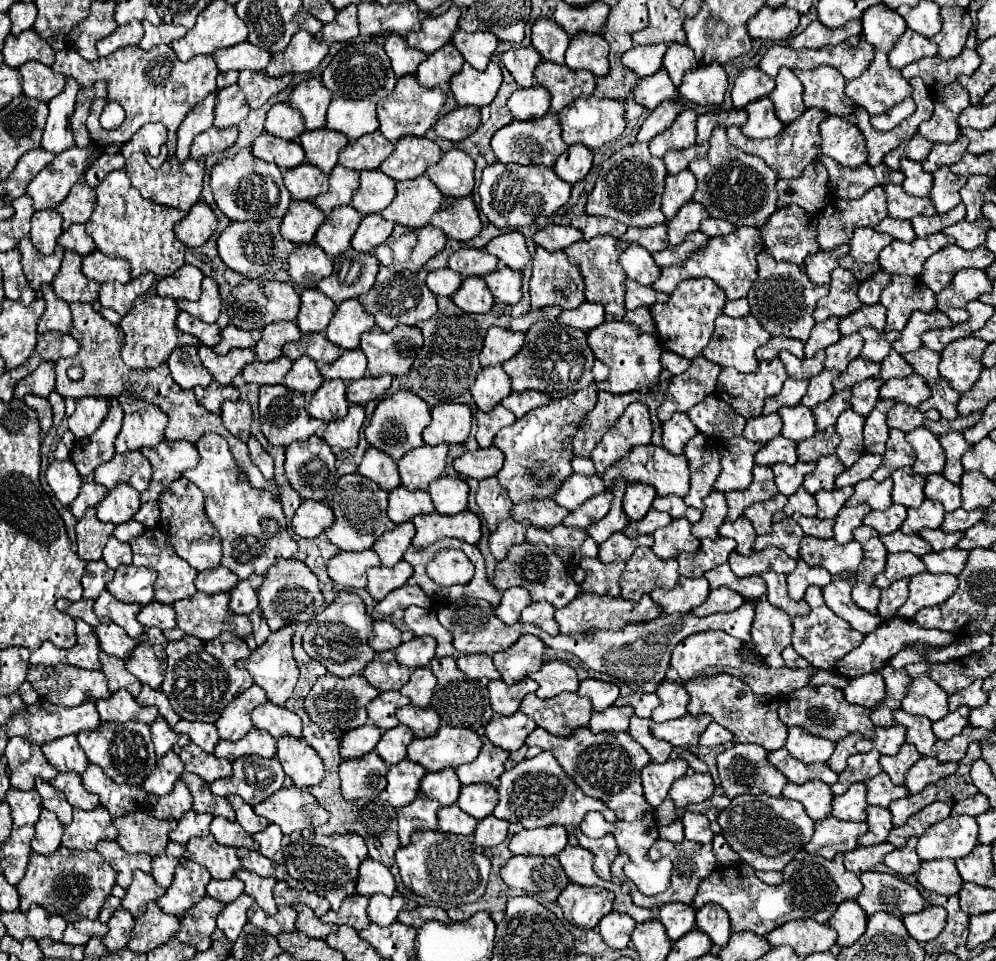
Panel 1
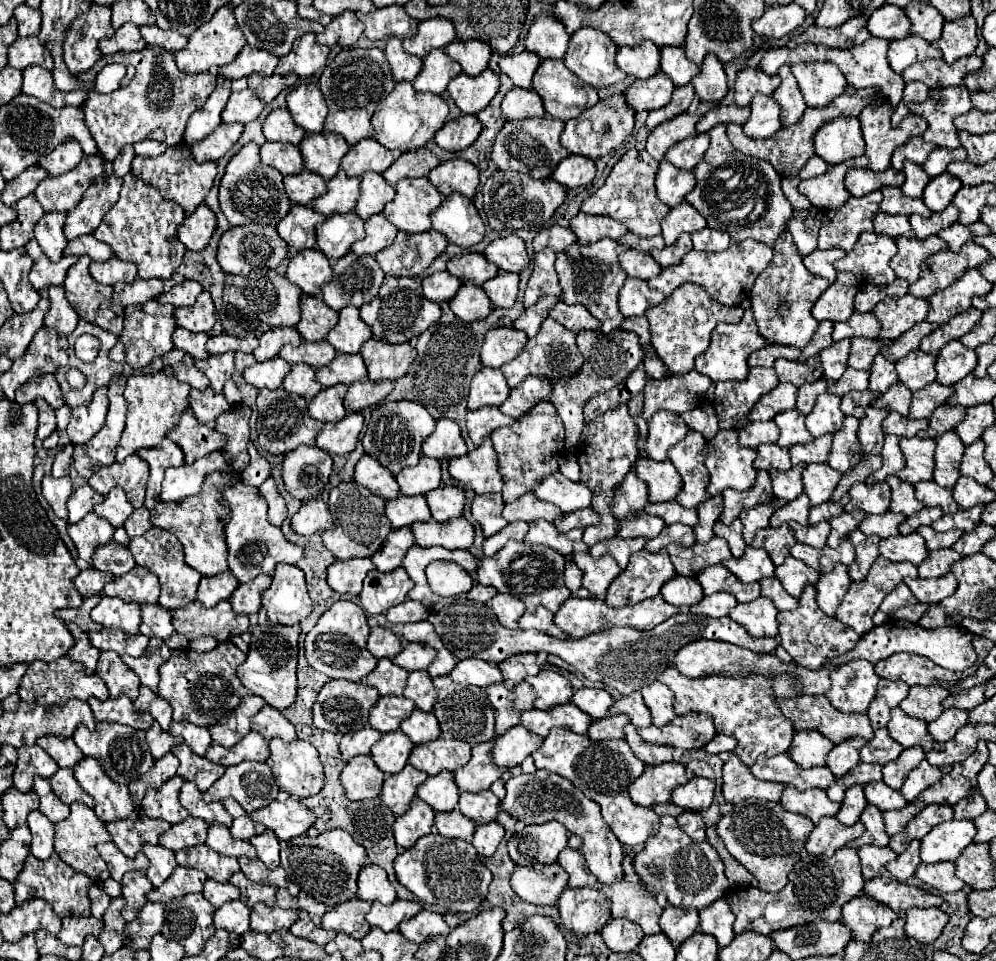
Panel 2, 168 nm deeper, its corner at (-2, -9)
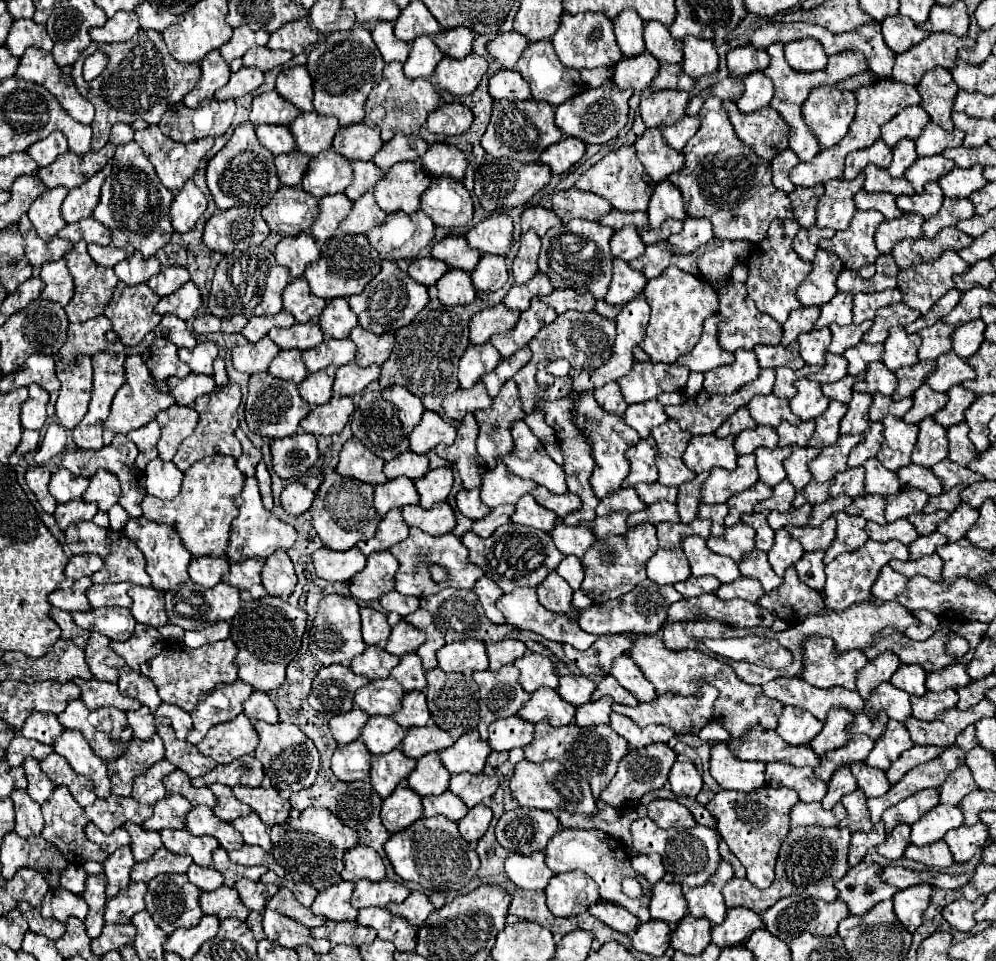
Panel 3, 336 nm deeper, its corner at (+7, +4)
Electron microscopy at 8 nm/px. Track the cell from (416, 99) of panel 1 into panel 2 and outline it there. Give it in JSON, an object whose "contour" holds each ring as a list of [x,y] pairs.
{"contour":[[[398,82],[394,92],[378,104],[372,116],[372,128],[376,132],[374,138],[394,154],[410,152],[426,146],[426,142],[444,126],[446,116],[448,104],[442,96],[430,92],[416,92],[410,82]]]}

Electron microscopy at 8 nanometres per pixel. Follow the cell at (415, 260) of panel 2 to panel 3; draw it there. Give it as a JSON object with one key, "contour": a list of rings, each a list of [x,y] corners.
{"contour":[[[421,209],[415,213],[395,211],[385,217],[381,227],[369,231],[367,237],[381,259],[409,261],[415,259],[417,253],[431,243],[435,237],[435,225]]]}

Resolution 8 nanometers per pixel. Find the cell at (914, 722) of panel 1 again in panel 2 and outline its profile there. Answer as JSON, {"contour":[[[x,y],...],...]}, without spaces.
{"contour":[[[894,708],[892,720],[888,722],[886,728],[888,728],[890,736],[896,742],[900,742],[904,748],[910,748],[910,746],[918,744],[918,746],[924,748],[924,752],[930,752],[930,746],[934,744],[926,722],[906,716],[900,708]]]}

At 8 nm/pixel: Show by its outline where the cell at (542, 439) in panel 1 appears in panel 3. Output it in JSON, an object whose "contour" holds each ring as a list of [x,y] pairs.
{"contour":[[[505,381],[505,387],[501,387],[491,407],[487,411],[475,411],[473,415],[479,423],[477,453],[489,467],[493,467],[497,459],[501,459],[513,449],[511,423],[523,419],[515,381]]]}

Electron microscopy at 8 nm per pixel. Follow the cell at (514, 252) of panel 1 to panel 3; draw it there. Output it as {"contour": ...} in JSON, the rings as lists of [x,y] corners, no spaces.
{"contour":[[[491,213],[465,235],[467,243],[479,253],[505,255],[513,243],[513,223],[507,213]]]}

